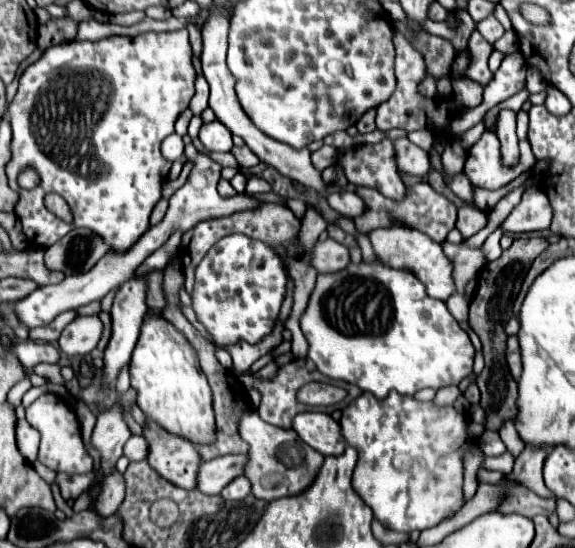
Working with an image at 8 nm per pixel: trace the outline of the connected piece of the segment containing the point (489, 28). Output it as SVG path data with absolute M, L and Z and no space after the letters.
M489 16L489 18L481 20L481 22L477 24L477 30L479 30L481 35L490 44L491 42L495 42L497 39L501 38L505 33L503 26L497 22L497 18L495 18L495 16Z

